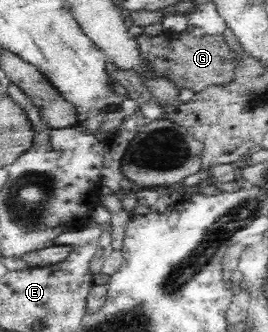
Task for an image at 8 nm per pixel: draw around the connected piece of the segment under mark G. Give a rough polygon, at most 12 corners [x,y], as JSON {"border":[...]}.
{"border":[[142,33],[141,54],[181,89],[232,80],[223,34]]}

